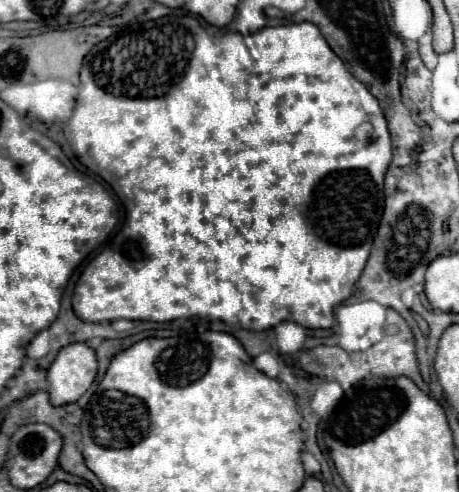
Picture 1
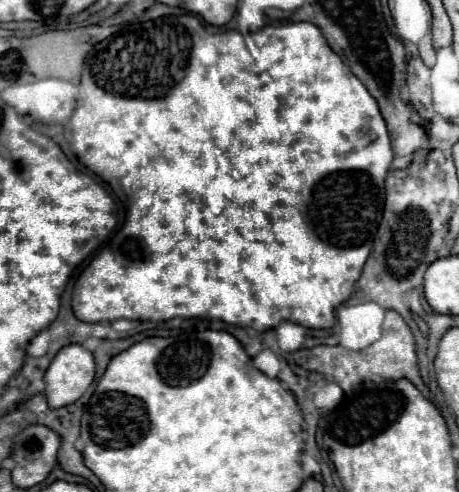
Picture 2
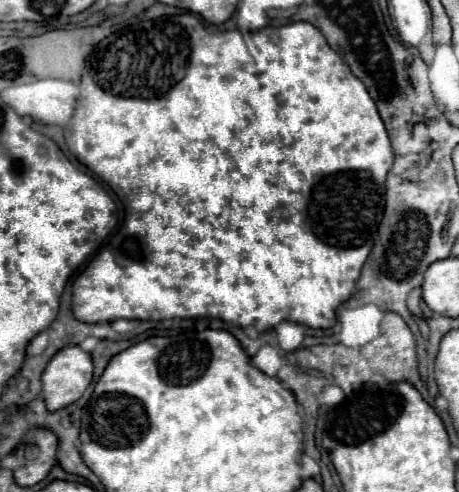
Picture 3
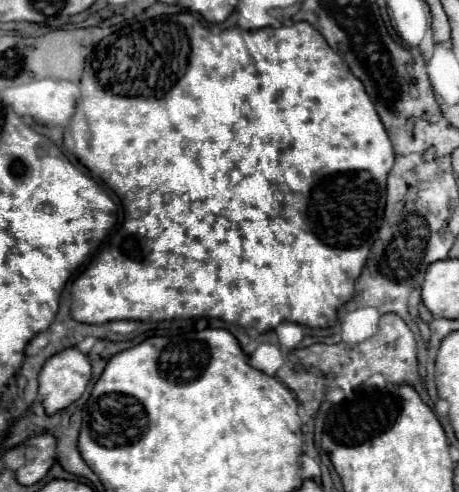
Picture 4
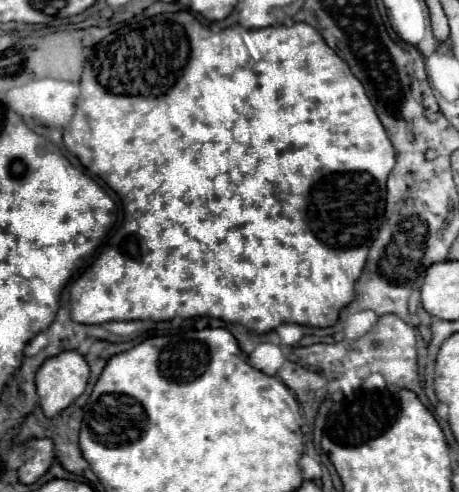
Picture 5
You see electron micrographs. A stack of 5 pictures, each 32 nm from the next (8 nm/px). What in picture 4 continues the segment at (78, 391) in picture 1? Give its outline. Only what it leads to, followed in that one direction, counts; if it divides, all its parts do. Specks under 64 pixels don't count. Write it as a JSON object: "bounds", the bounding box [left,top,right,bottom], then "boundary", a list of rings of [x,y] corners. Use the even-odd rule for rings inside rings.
{"bounds":[38,348,90,416],"boundary":[[[68,348],[46,360],[38,374],[42,406],[48,416],[76,402],[90,380],[88,356],[78,348]]]}

